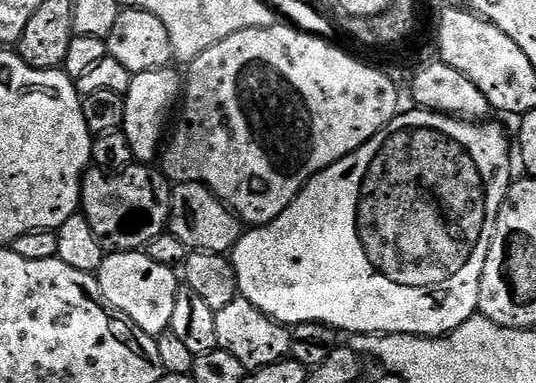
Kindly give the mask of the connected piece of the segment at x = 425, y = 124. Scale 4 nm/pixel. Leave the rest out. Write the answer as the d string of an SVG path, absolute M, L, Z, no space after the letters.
M411 109L397 113L387 130L378 131L369 142L362 144L362 148L350 152L342 160L327 166L322 173L308 179L299 196L273 222L245 229L241 233L235 248L230 251L240 289L239 297L250 300L254 308L282 326L295 328L313 322L316 326L329 326L337 332L345 330L349 336L417 334L420 338L438 338L457 330L466 324L466 320L474 317L480 308L482 272L486 268L486 256L490 252L500 205L504 203L508 188L514 181L512 158L508 155L508 138L503 128L495 126L492 120L481 124L451 114L438 114L435 110Z

